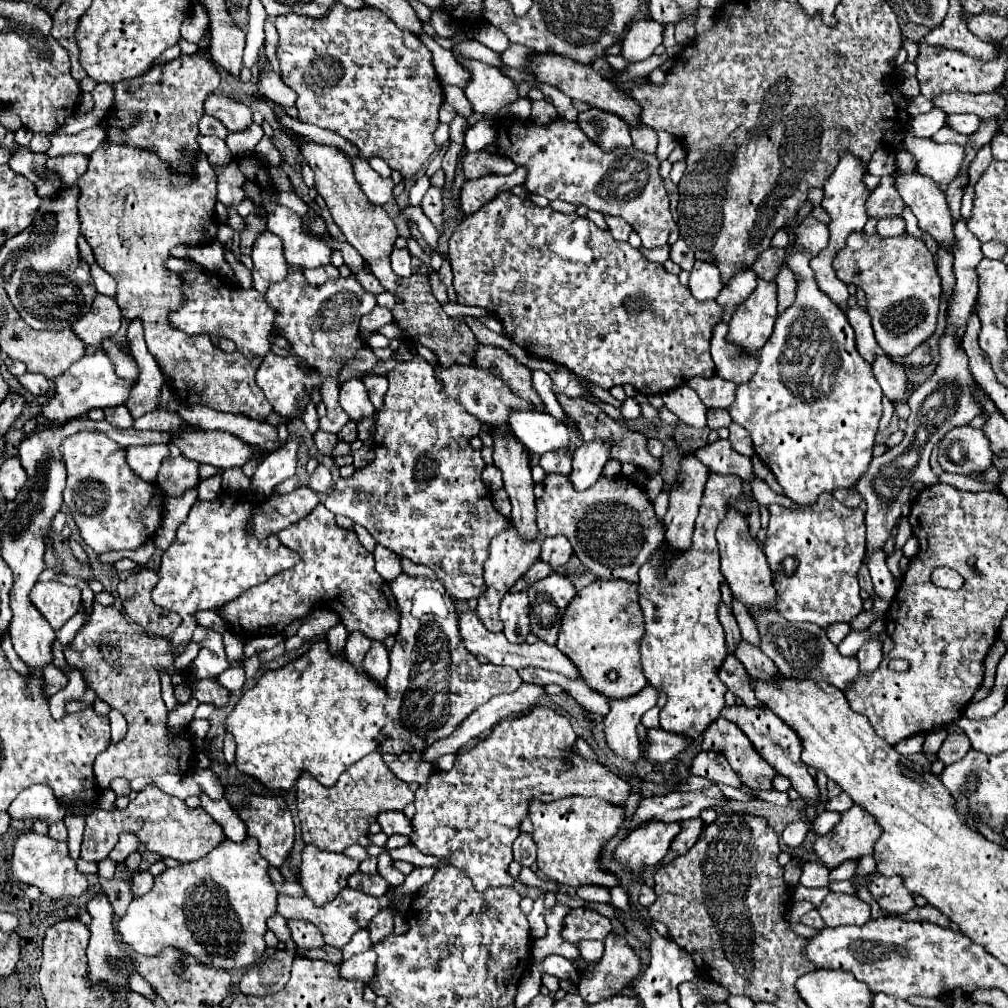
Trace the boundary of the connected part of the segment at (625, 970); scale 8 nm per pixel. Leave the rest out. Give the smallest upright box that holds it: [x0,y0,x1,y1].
[577,932,641,1004]

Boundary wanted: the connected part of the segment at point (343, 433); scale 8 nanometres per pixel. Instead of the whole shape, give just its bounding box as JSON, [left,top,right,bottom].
[339,420,357,442]

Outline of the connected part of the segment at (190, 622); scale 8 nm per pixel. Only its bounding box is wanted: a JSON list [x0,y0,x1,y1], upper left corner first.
[153,490,299,646]

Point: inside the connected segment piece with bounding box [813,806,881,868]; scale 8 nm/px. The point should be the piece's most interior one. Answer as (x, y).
(853, 837)

